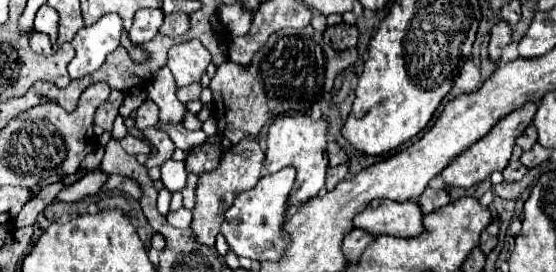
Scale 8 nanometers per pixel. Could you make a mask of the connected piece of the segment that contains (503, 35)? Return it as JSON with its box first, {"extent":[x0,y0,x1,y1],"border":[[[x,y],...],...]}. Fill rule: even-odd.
{"extent":[488,21,512,63],"border":[[[500,21],[500,23],[496,23],[492,27],[492,33],[490,33],[492,37],[490,37],[490,45],[488,45],[488,53],[490,53],[490,61],[492,63],[496,63],[500,59],[502,49],[510,43],[510,33],[512,33],[512,29],[504,21]]]}

